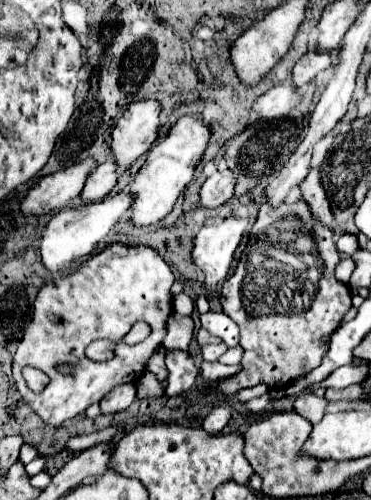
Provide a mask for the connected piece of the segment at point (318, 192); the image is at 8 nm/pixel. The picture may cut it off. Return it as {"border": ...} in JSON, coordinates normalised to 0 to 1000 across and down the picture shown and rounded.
{"border":[[[844,334],[833,342],[833,350],[822,354],[822,362],[811,366],[811,394],[838,410],[838,422],[849,426],[849,434],[865,446],[898,450],[898,430],[892,430],[881,386],[865,366],[865,338],[860,334]]]}

